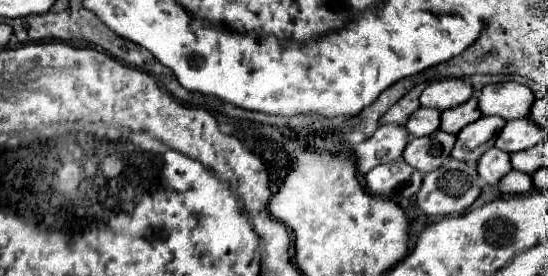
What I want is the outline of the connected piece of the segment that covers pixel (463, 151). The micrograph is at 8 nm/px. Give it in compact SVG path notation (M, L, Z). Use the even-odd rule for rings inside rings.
M483 116L477 122L467 124L467 128L463 128L457 134L457 142L453 146L451 156L463 162L479 160L483 152L487 152L493 146L503 126L505 126L505 120L499 116Z

